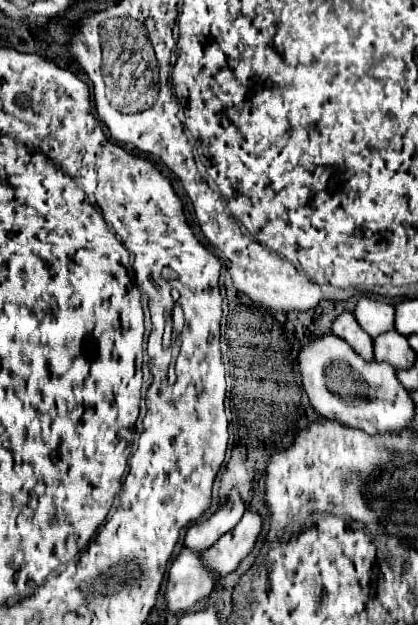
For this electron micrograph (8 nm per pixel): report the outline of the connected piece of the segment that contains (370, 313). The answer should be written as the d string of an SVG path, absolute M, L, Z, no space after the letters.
M362 296L352 314L356 316L360 328L366 334L372 334L372 338L376 338L376 334L392 330L392 306L384 300Z

